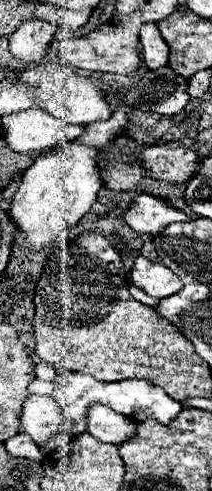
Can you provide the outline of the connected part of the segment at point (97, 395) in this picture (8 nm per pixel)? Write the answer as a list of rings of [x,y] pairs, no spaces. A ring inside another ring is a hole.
[[[70,372],[70,374],[60,374],[54,380],[56,390],[52,394],[52,398],[60,404],[62,408],[62,416],[74,424],[74,436],[84,432],[84,414],[86,408],[92,404],[104,404],[108,408],[112,408],[114,412],[130,418],[130,420],[140,420],[140,412],[148,418],[154,418],[156,422],[168,424],[170,420],[174,420],[182,411],[180,402],[168,398],[168,394],[164,394],[164,390],[160,390],[160,386],[150,386],[148,380],[120,380],[120,382],[98,382],[96,378],[88,376],[88,374],[78,374],[78,372]]]

